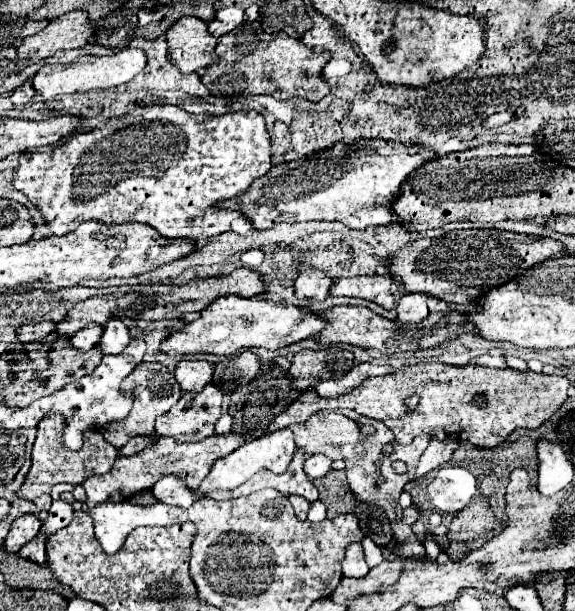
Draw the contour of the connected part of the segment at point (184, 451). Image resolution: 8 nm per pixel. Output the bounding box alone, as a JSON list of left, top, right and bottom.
[83,433,253,507]

